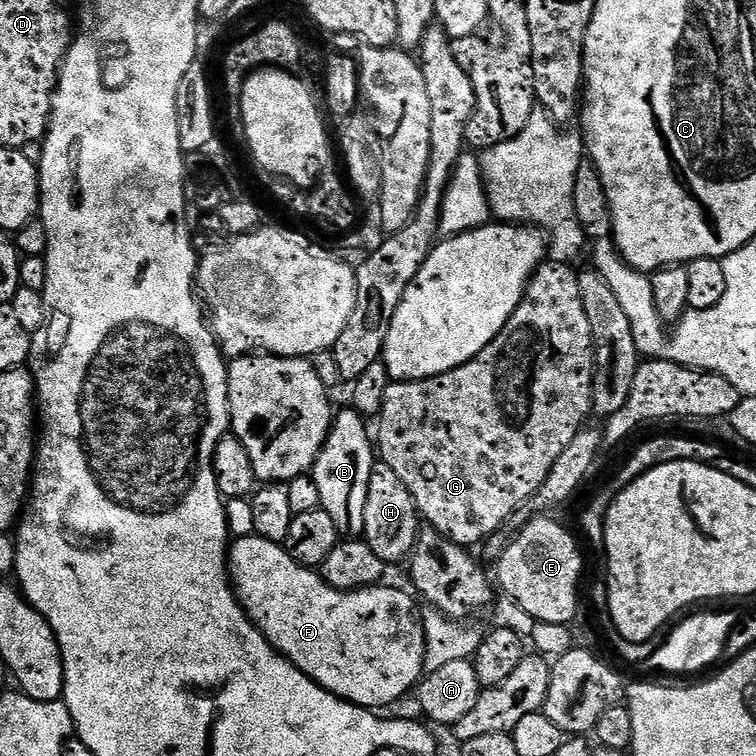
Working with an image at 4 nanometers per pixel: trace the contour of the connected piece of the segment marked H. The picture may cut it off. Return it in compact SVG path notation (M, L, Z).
M377 462L370 478L370 492L366 498L366 526L362 539L384 560L385 565L392 566L399 560L407 561L412 555L412 547L416 545L422 531L422 517L416 509L410 490L383 462Z

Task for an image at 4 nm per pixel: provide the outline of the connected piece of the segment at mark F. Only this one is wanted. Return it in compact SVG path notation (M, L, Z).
M247 534L248 536L240 536L231 541L228 549L228 574L232 582L236 599L240 605L244 607L244 613L252 619L257 630L264 635L280 651L283 656L294 666L298 666L298 670L302 670L314 682L318 682L326 690L330 690L336 696L348 700L352 704L357 704L363 708L371 708L373 710L384 710L387 704L392 704L395 700L400 700L408 691L415 689L419 685L424 671L424 630L422 627L422 616L418 611L416 613L416 604L403 592L400 588L384 588L385 586L373 586L371 588L357 588L355 592L343 592L337 588L330 587L320 575L319 571L302 566L298 562L294 562L294 558L290 558L290 554L284 549L283 544L275 544L266 538L255 534Z

